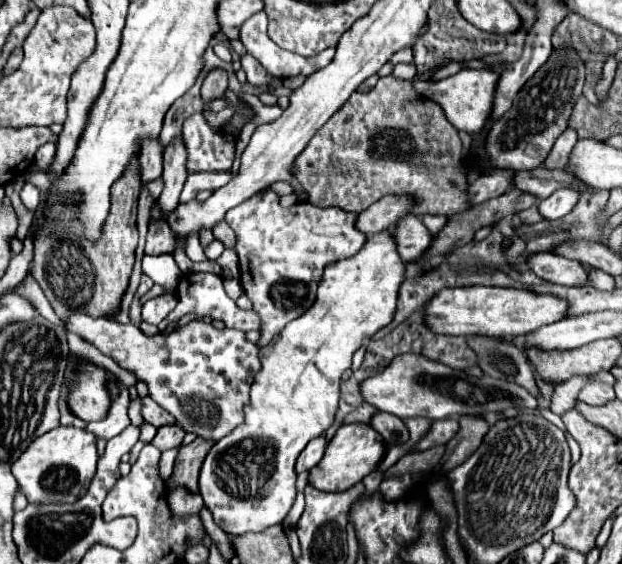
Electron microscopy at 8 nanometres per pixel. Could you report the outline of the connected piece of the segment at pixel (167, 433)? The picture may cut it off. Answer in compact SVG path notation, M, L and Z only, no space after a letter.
M166 425L166 427L160 427L152 445L158 447L160 451L166 451L166 449L174 449L174 447L180 447L182 445L182 439L184 439L184 429L180 425Z

